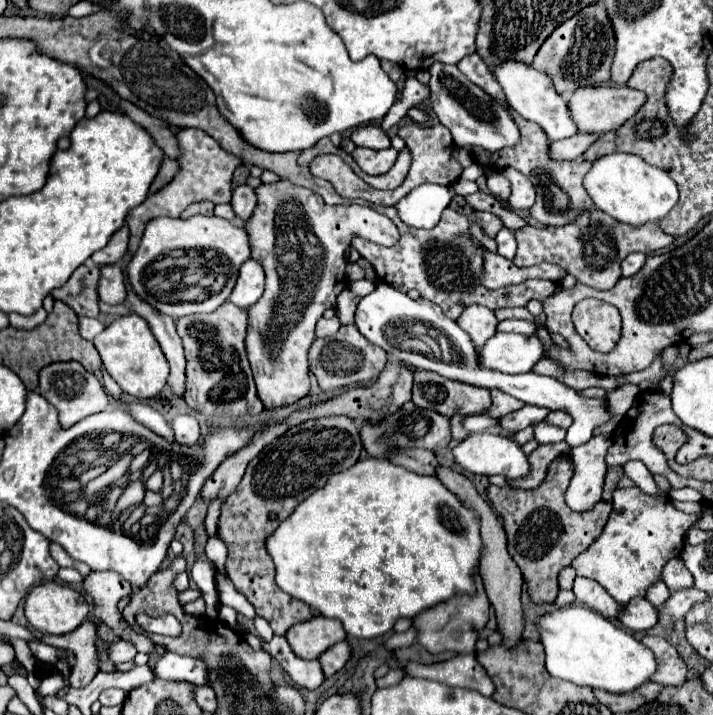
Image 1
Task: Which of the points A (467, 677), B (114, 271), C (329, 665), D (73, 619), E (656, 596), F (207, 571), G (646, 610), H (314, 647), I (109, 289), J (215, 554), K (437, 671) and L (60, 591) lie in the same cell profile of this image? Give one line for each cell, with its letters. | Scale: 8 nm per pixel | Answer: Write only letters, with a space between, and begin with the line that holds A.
A K
B I
C
D L
E
F
G
H
J

